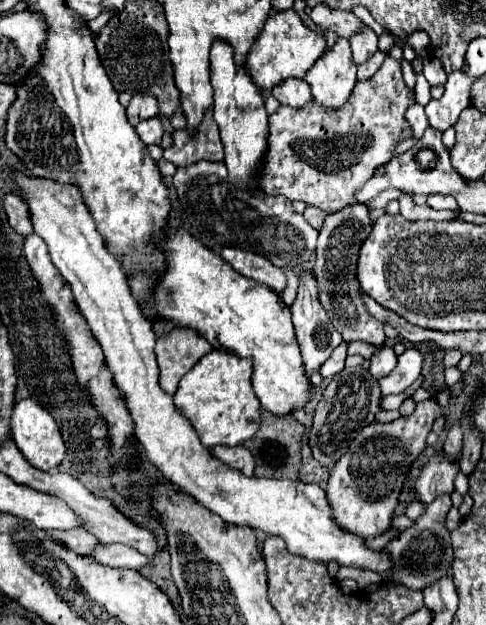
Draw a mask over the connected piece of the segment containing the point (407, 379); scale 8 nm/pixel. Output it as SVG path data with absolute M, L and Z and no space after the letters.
M415 346L407 348L399 356L395 370L379 382L383 396L385 394L399 394L399 392L407 390L417 380L417 376L421 374L421 368L423 368L423 352Z

